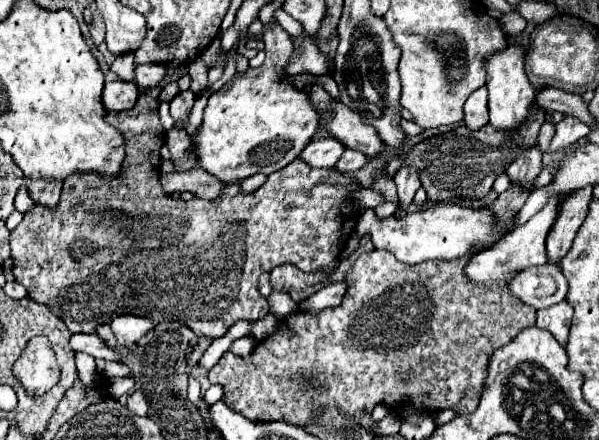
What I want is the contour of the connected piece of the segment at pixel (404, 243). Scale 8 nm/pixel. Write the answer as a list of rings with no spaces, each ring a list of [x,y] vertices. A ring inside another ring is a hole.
[[[438,204],[406,216],[378,218],[374,210],[364,210],[359,217],[351,238],[362,238],[370,234],[374,248],[388,250],[404,264],[420,264],[430,258],[454,260],[468,252],[470,246],[484,246],[498,238],[498,220],[490,210],[464,208],[458,204]]]

